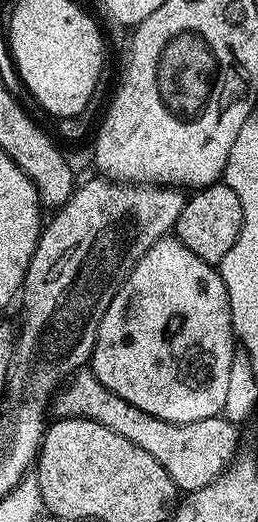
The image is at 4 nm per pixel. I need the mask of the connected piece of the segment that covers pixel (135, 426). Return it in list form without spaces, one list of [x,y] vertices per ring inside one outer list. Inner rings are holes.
[[[87,368],[80,370],[54,395],[53,410],[54,413],[56,410],[59,418],[88,418],[97,424],[105,424],[105,428],[113,428],[113,432],[133,440],[133,444],[137,444],[137,448],[145,448],[145,452],[149,452],[149,456],[153,456],[153,460],[157,460],[161,464],[161,468],[165,468],[165,472],[169,472],[176,487],[183,492],[200,490],[213,484],[213,480],[221,477],[227,471],[228,466],[236,461],[235,453],[239,450],[240,427],[228,418],[220,416],[197,420],[189,424],[177,424],[176,422],[166,422],[157,416],[149,416],[149,412],[141,412],[141,408],[129,404],[129,400],[121,400],[121,396],[117,396],[117,392],[105,388],[105,384],[101,384],[101,380],[97,380],[97,376]]]

